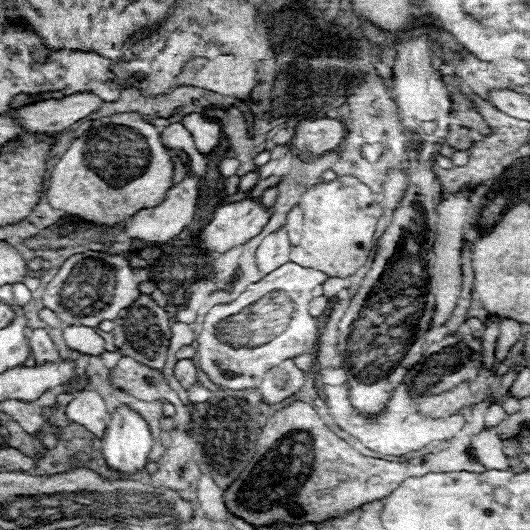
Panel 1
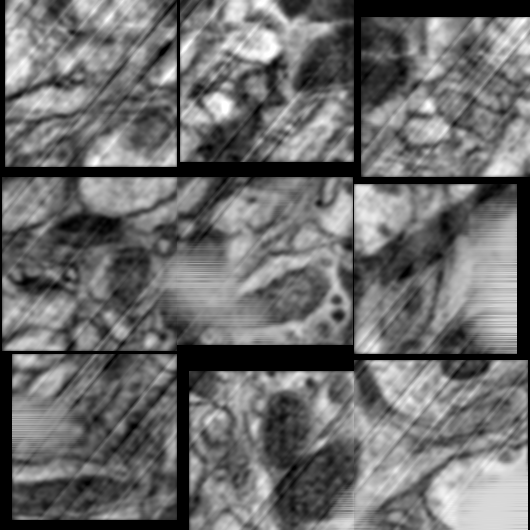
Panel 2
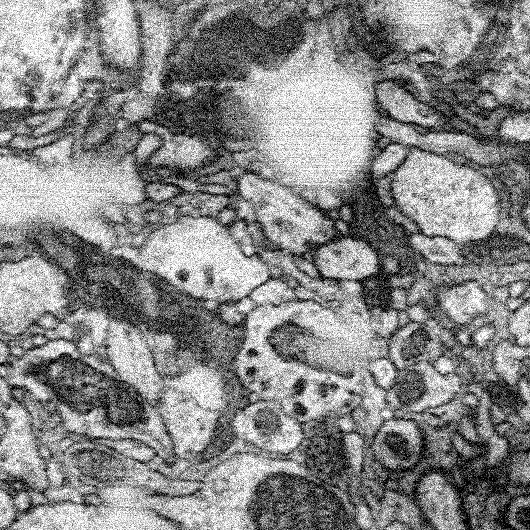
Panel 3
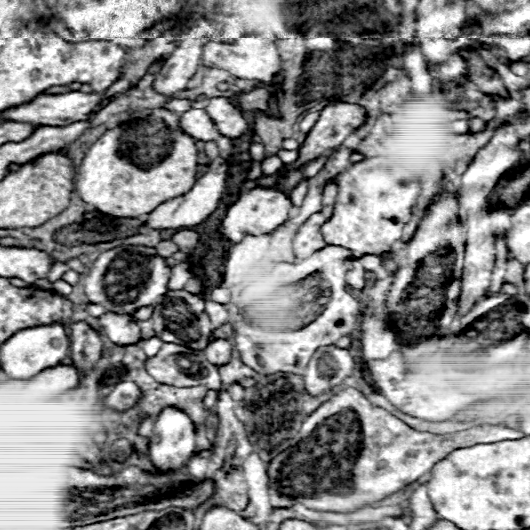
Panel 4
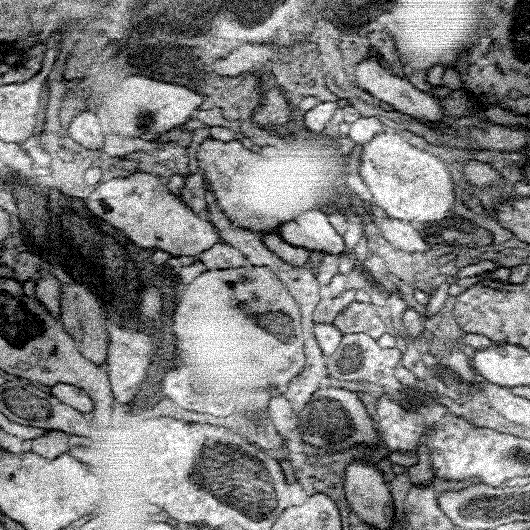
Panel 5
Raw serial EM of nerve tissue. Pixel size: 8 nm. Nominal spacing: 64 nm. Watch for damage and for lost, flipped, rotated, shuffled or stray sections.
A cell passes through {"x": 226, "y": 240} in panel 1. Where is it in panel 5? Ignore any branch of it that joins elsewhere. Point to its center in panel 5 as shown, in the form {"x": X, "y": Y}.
{"x": 310, "y": 229}

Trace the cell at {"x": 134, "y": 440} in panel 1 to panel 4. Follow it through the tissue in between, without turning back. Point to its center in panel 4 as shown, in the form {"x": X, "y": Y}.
{"x": 172, "y": 445}

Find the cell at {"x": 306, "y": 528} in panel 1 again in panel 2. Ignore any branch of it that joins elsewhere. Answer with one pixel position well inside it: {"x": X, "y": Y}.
{"x": 391, "y": 519}

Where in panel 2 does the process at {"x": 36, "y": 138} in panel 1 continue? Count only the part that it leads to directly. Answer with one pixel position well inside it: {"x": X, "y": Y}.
{"x": 41, "y": 193}

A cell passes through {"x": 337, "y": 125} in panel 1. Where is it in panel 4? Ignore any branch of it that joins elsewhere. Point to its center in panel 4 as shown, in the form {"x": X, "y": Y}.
{"x": 336, "y": 123}

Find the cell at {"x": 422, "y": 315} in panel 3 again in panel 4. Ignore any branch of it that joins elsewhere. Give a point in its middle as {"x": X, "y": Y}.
{"x": 180, "y": 274}

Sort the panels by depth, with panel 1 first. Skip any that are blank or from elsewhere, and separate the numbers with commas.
1, 4, 2, 3, 5

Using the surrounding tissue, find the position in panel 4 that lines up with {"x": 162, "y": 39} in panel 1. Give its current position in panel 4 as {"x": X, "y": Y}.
{"x": 187, "y": 24}

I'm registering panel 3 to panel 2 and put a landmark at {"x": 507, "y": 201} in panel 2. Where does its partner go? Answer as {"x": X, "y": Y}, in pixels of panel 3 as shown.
{"x": 57, "y": 258}

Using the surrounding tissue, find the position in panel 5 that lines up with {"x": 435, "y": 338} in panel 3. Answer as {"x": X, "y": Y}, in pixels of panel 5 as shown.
{"x": 376, "y": 314}

